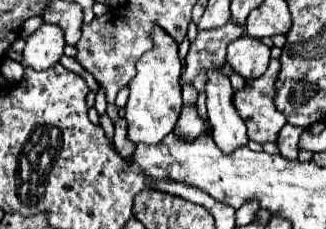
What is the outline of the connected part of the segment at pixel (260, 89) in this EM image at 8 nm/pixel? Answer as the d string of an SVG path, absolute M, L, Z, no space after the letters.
M271 58L267 72L247 82L247 86L235 94L235 106L239 116L243 118L247 126L249 140L255 140L259 144L263 142L275 142L279 130L287 122L281 112L273 106L273 94L275 94L275 78L279 72L279 60Z

